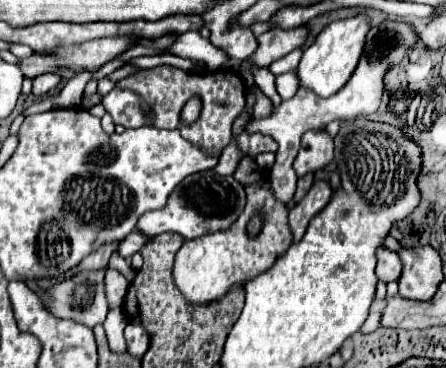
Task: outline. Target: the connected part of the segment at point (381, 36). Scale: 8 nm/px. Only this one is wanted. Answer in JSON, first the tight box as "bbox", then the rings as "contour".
{"bbox":[244,20,416,204],"contour":[[[386,20],[384,24],[374,26],[368,32],[368,40],[366,40],[366,48],[364,48],[366,52],[362,54],[360,64],[358,64],[356,72],[352,74],[352,78],[348,80],[348,84],[336,96],[330,96],[328,100],[320,100],[318,96],[312,96],[312,92],[308,92],[308,88],[298,88],[294,98],[282,100],[278,106],[272,108],[270,116],[252,118],[244,126],[246,132],[260,132],[260,134],[272,136],[278,142],[276,160],[269,171],[269,178],[272,182],[274,196],[278,196],[280,202],[288,204],[294,198],[294,192],[296,192],[296,180],[298,178],[296,178],[296,172],[294,172],[293,162],[296,158],[296,152],[300,148],[302,134],[308,132],[308,130],[324,128],[332,120],[346,122],[346,120],[354,120],[356,116],[374,114],[378,110],[380,98],[384,94],[384,82],[382,80],[384,80],[384,74],[386,74],[388,66],[398,64],[414,42],[416,42],[416,34],[408,24]]]}

